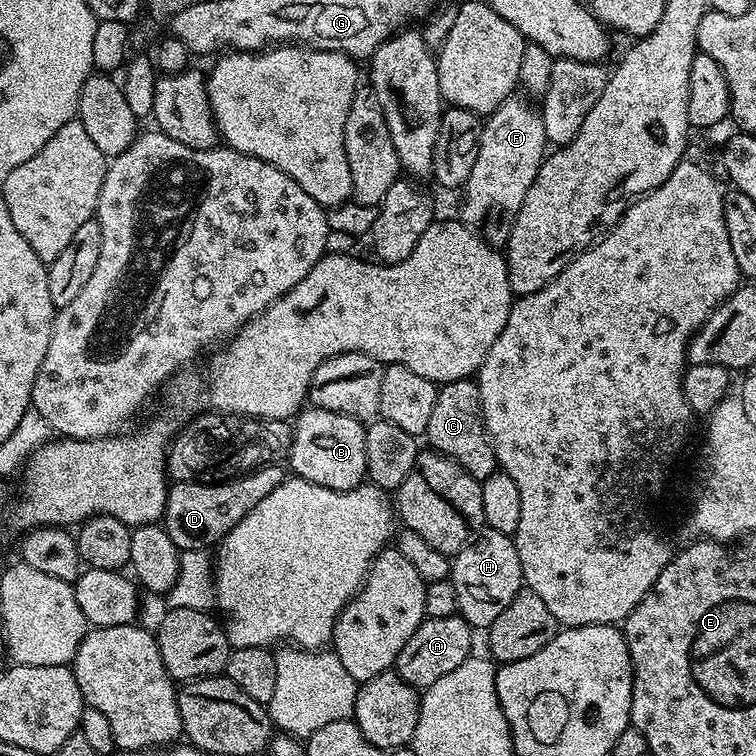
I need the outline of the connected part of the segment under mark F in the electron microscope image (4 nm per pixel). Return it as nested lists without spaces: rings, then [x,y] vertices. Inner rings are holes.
[[[513,94],[488,113],[480,129],[478,159],[462,189],[464,201],[458,218],[493,246],[507,245],[518,210],[526,202],[526,190],[530,190],[546,155],[543,115],[527,102],[523,95]]]

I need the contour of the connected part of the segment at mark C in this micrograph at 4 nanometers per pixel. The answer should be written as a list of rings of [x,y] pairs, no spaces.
[[[475,379],[439,385],[434,398],[434,411],[430,413],[430,426],[426,426],[424,436],[429,449],[458,462],[458,466],[462,466],[462,470],[470,473],[475,480],[485,480],[498,471],[496,455],[488,441],[488,433],[484,431],[484,417],[480,414],[480,395]]]

